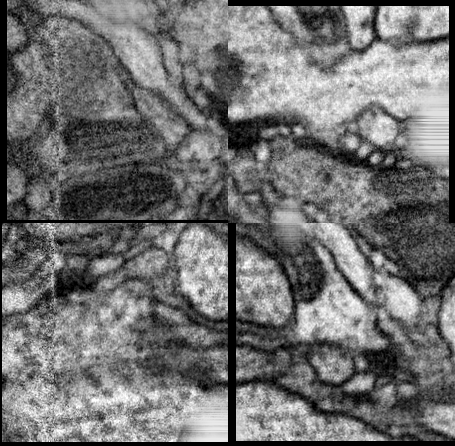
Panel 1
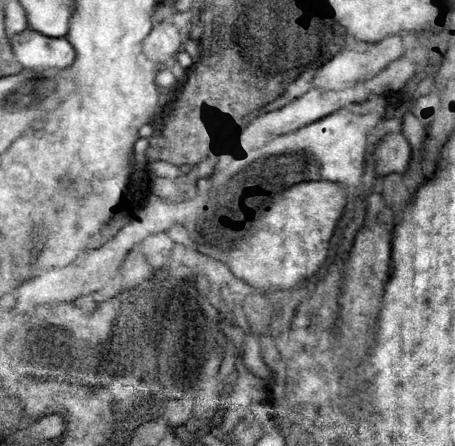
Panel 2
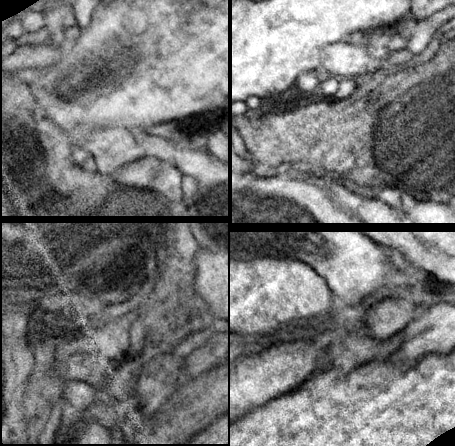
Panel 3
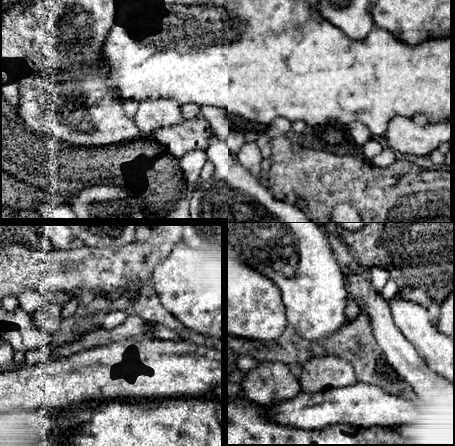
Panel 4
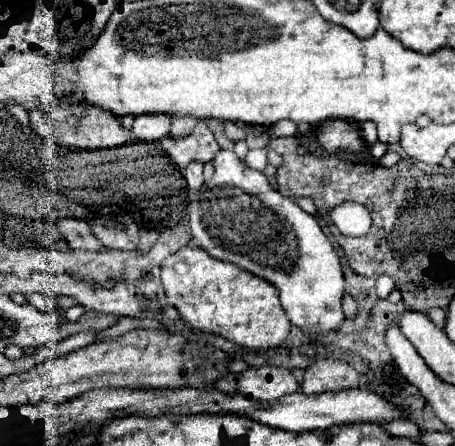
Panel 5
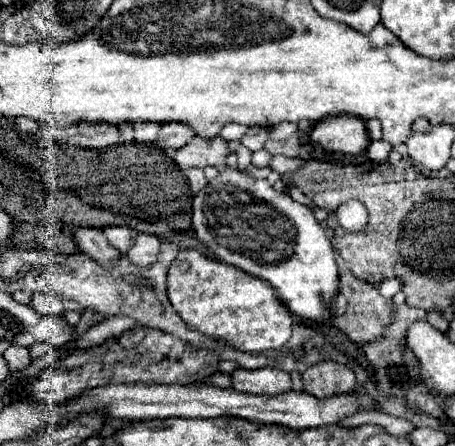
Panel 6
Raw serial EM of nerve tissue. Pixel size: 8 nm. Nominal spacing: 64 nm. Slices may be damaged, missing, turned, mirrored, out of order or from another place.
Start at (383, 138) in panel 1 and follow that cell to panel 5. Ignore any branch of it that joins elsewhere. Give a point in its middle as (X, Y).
(430, 146)

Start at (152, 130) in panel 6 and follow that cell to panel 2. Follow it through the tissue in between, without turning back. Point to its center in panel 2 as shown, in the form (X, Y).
(333, 150)

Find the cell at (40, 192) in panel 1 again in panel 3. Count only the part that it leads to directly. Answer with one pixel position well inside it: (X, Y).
(66, 303)

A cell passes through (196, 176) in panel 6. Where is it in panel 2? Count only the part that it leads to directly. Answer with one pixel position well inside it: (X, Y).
(157, 248)

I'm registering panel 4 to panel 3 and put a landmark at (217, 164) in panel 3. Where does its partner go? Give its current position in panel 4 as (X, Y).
(236, 170)

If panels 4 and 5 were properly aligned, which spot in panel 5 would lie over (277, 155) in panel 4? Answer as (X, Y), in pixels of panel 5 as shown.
(283, 157)

